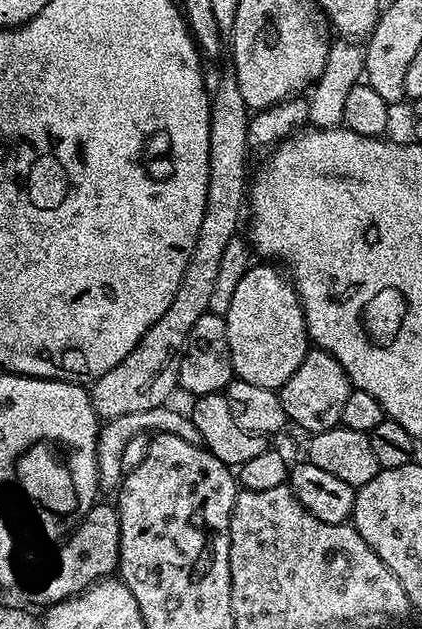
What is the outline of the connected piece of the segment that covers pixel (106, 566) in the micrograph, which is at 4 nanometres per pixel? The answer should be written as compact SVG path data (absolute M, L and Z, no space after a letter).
M96 504L76 525L75 529L63 539L58 547L59 555L51 566L51 571L35 586L35 602L40 608L55 606L88 590L94 582L102 582L112 577L119 568L119 549L121 548L121 524L119 512L114 505Z

